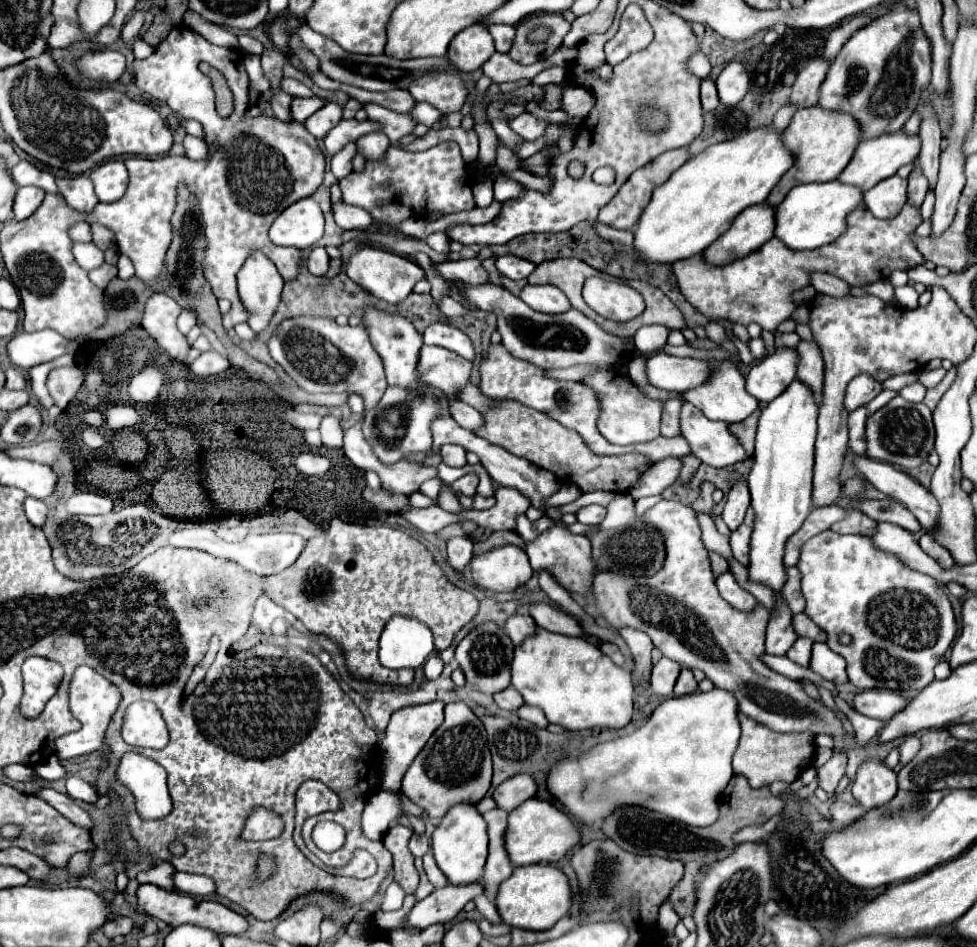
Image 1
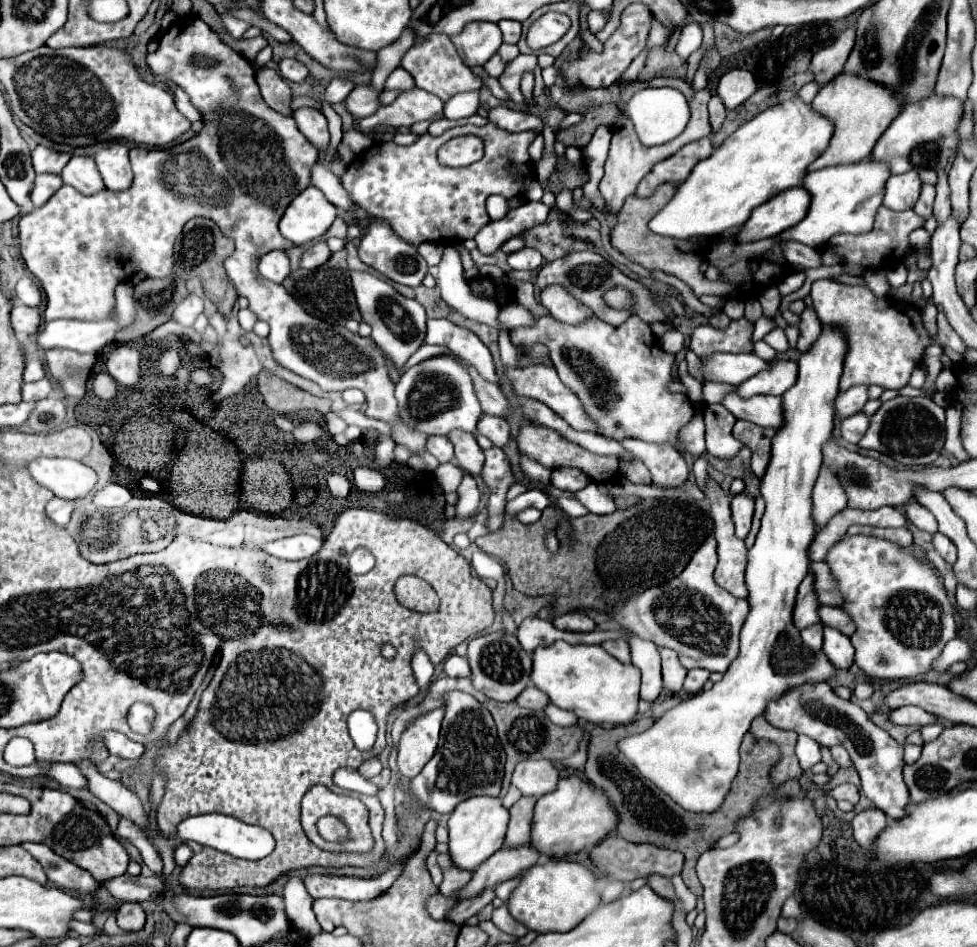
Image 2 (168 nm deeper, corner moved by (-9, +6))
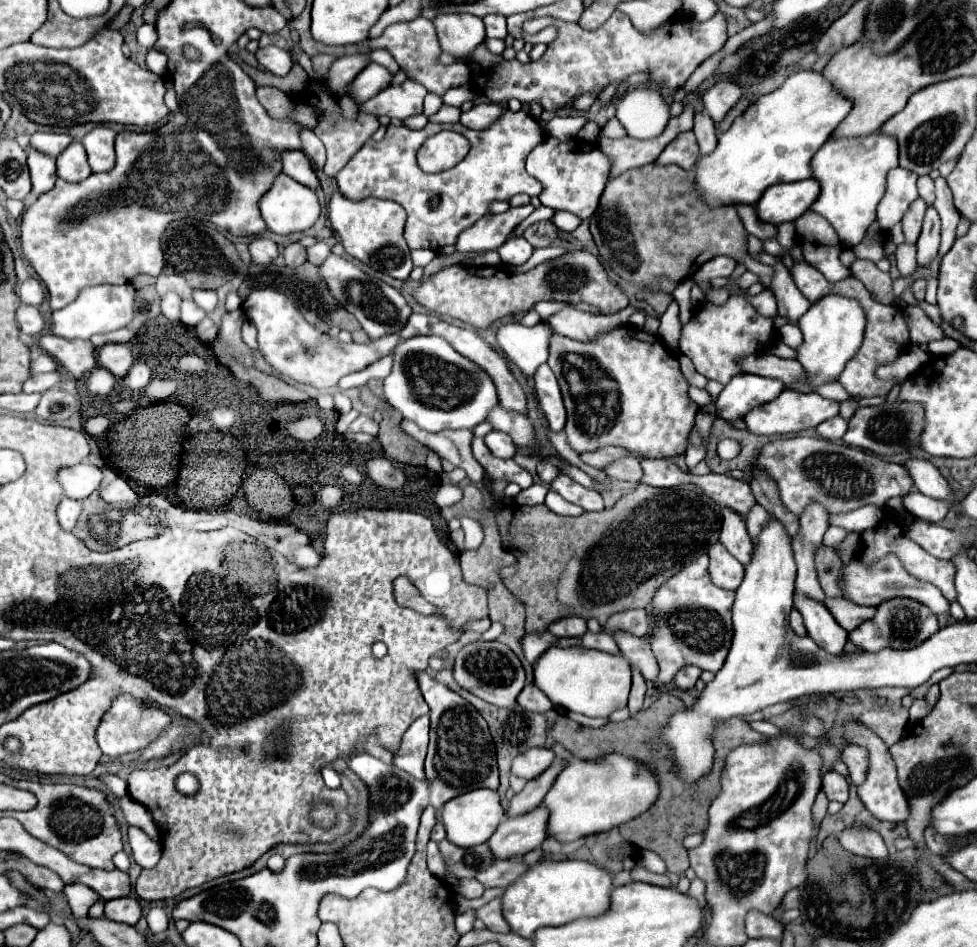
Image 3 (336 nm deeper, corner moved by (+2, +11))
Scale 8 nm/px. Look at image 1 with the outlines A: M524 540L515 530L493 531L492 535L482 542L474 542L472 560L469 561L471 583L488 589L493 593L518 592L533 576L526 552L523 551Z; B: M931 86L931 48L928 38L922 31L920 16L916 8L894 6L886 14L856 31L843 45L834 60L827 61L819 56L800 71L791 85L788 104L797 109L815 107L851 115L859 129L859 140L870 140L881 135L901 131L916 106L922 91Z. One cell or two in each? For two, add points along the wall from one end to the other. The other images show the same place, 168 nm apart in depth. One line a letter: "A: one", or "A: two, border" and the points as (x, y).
A: two, border (522, 548), (511, 543), (504, 543), (475, 554)
B: two, border (831, 62), (819, 87), (817, 105)

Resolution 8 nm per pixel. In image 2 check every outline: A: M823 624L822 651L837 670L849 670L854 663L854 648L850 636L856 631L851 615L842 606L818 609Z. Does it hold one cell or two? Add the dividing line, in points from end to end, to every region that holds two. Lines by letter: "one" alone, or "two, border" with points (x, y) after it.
A: two, border (823, 624), (833, 626), (849, 636)

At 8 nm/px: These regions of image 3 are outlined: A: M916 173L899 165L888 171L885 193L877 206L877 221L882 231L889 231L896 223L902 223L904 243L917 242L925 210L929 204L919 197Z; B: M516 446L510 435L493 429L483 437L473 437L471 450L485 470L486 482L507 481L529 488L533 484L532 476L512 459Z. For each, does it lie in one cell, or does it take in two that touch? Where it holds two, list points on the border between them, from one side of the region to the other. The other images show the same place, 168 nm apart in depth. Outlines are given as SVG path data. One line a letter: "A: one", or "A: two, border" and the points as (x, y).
A: two, border (919, 197), (909, 204), (900, 218), (901, 222)
B: two, border (483, 437), (485, 445), (496, 456), (511, 459)

